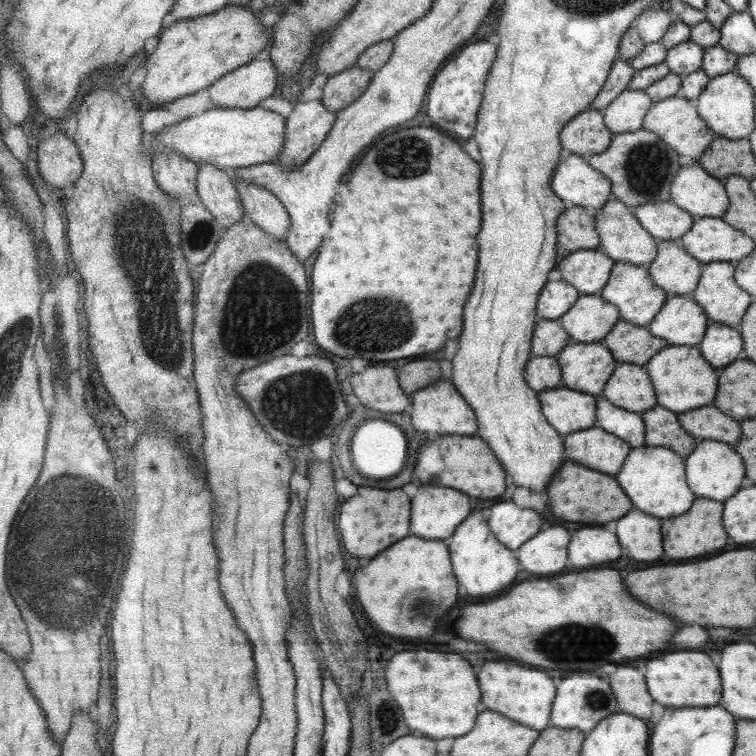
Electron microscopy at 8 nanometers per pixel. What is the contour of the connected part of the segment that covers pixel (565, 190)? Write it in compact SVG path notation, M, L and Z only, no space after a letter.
M573 153L561 154L549 186L567 206L581 206L592 212L599 211L612 198L607 177L591 168L587 158Z

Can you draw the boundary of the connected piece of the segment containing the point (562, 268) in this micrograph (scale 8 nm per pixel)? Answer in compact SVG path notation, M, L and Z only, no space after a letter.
M574 250L556 263L560 278L583 295L599 294L616 262L605 253L593 250Z

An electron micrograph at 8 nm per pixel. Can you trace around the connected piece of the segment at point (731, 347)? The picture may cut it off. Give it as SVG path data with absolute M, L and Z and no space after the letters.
M709 321L697 347L703 360L717 368L731 364L737 358L737 354L743 351L742 344L738 330L719 322Z

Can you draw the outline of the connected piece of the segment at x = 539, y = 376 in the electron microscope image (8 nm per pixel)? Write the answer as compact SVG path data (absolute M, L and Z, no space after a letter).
M531 356L523 368L523 379L537 393L561 387L561 370L556 357Z

